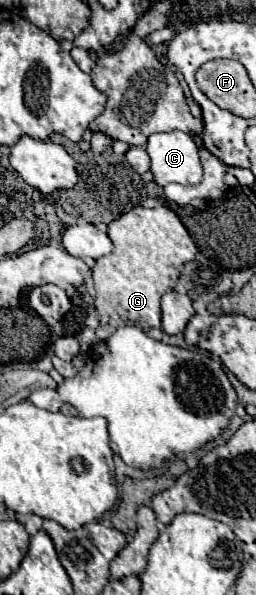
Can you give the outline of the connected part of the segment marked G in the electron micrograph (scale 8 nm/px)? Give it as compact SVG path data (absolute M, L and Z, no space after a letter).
M161 205L159 208L143 208L137 206L119 218L115 218L109 224L109 238L113 242L113 252L99 258L97 264L93 266L93 288L95 288L95 306L101 312L101 322L109 324L111 320L123 322L127 326L139 326L141 330L147 328L161 328L161 296L165 292L171 292L177 284L179 270L185 262L193 260L197 254L197 246L191 240L189 232L179 226L179 216L167 207Z

